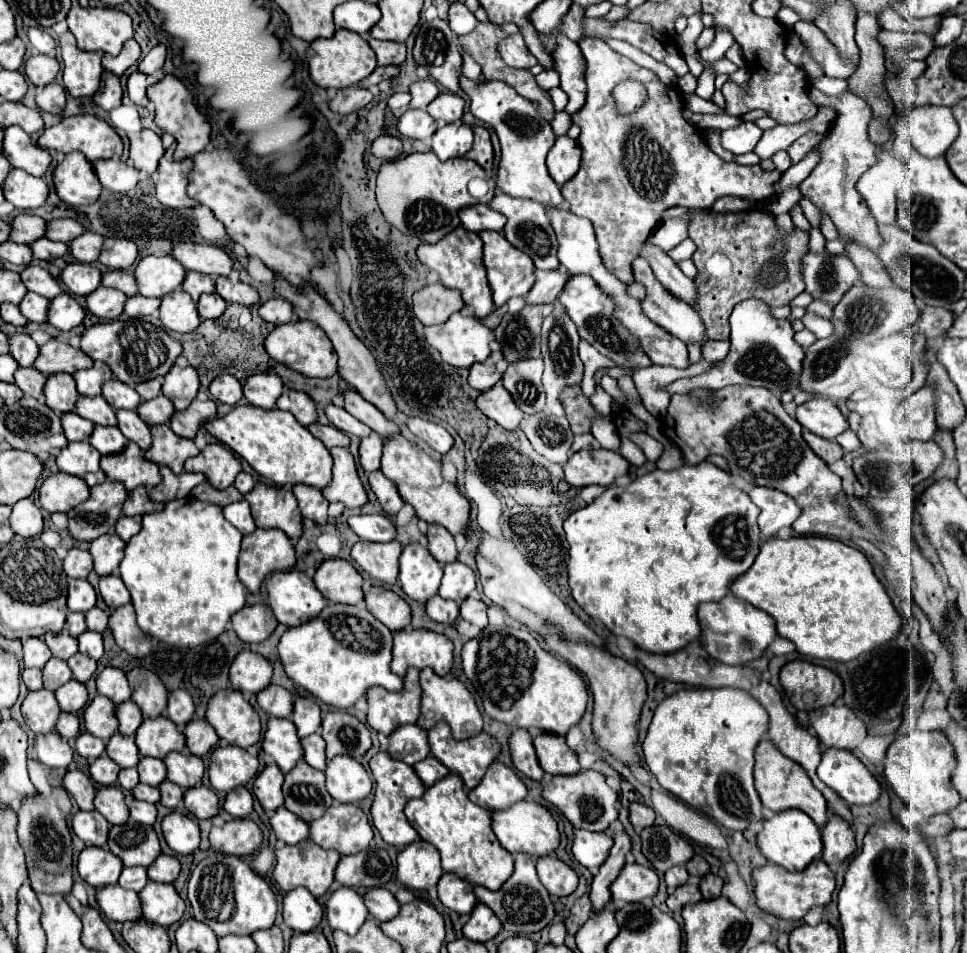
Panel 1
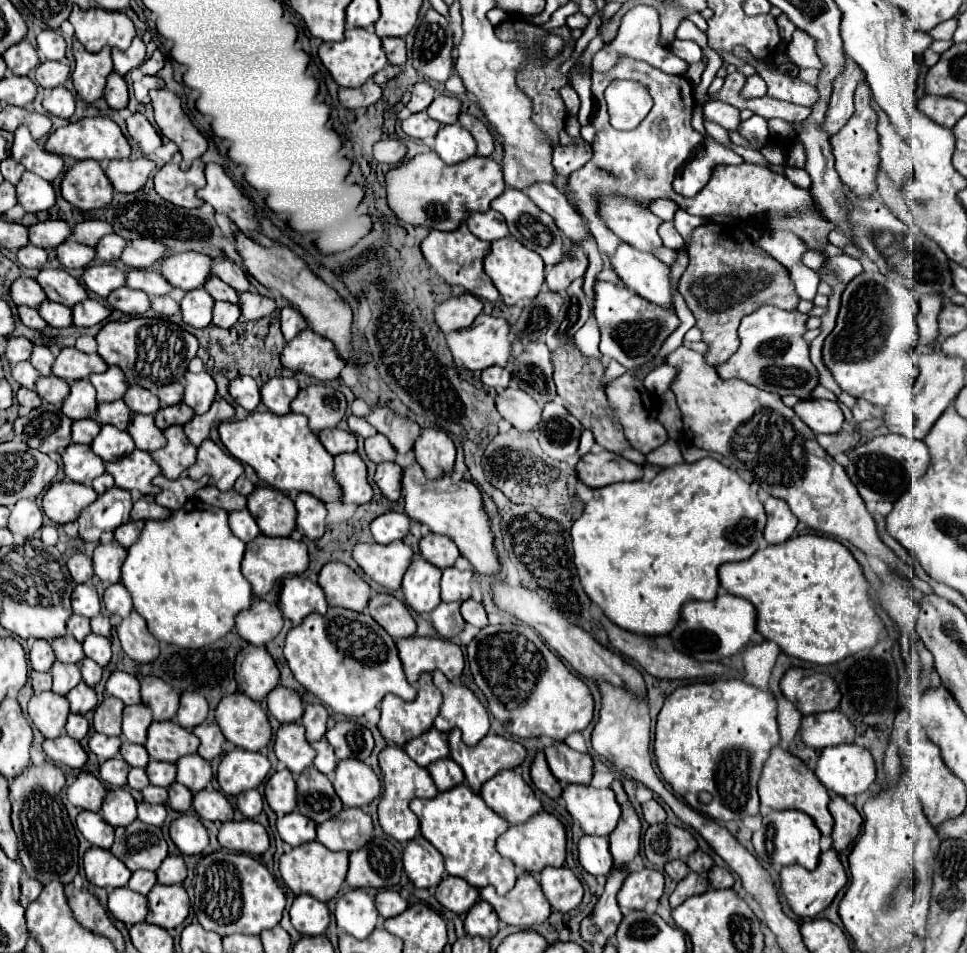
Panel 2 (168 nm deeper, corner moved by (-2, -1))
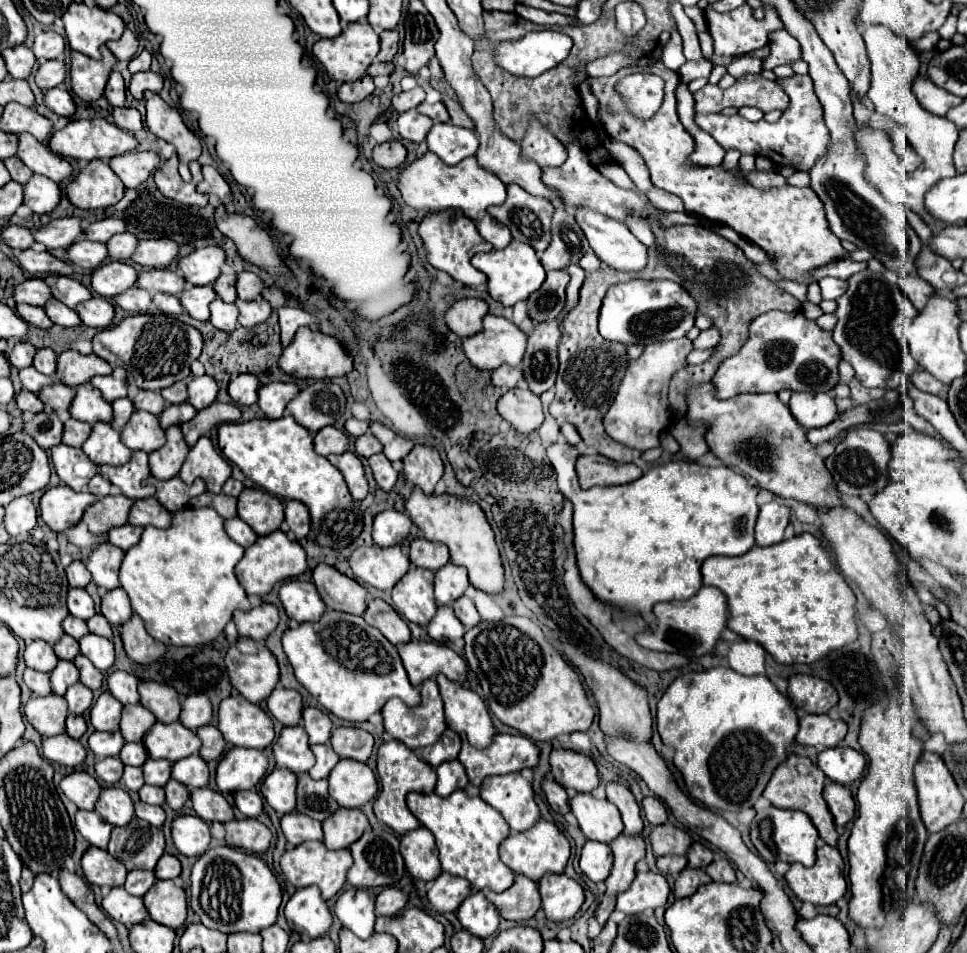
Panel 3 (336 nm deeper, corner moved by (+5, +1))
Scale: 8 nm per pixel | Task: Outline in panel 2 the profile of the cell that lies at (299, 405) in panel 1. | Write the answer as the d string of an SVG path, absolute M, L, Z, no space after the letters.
M311 384L299 392L299 398L291 402L291 410L305 414L309 428L317 434L325 428L335 428L345 412L347 400L345 394L327 384Z

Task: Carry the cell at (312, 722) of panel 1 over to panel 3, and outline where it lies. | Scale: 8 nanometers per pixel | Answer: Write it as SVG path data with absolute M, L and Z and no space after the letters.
M304 708L302 722L310 736L310 744L326 744L328 742L330 730L332 730L332 722L330 722L328 714L324 714L318 708Z

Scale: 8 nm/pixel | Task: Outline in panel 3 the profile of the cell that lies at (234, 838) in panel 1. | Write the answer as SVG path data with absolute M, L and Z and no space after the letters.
M246 818L246 820L232 820L224 824L226 828L226 842L228 846L242 848L252 854L262 854L268 850L272 832L258 820Z

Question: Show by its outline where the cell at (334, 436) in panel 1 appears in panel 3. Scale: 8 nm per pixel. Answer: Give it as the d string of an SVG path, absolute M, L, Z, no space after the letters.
M326 426L314 436L314 450L320 456L342 454L346 450L346 444L348 444L348 434L334 426Z

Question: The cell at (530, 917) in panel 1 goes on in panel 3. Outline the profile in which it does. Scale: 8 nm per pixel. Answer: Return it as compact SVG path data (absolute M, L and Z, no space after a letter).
M520 874L516 876L514 884L508 890L504 890L500 894L488 890L486 896L498 908L500 916L506 920L522 922L522 920L532 918L540 910L538 884Z

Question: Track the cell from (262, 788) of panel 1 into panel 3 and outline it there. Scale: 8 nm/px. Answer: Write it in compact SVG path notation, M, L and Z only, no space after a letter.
M274 768L264 778L260 792L264 800L276 810L276 814L284 816L296 806L296 774L288 768Z

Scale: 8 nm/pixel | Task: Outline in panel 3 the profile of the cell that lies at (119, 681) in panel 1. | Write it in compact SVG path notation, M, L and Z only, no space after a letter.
M114 672L108 676L108 690L110 694L120 700L124 706L126 704L138 704L140 696L136 692L136 686L138 686L138 678L134 674L128 674L128 672Z

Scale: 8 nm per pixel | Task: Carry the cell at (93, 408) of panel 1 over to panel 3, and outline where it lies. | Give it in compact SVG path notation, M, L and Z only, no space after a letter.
M116 398L116 400L110 402L110 406L112 406L112 412L114 412L114 418L112 418L110 426L116 428L116 430L122 430L126 426L126 422L130 420L132 412L134 412L132 402L128 398Z

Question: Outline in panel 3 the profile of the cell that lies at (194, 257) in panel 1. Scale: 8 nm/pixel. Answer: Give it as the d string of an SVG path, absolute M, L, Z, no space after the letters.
M240 272L236 276L236 290L238 298L254 300L254 296L258 296L262 290L262 280L254 272Z

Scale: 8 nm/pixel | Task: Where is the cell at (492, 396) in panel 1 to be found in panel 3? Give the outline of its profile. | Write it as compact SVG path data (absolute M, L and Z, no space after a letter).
M512 388L498 400L498 414L518 432L530 434L544 422L540 398L528 388Z

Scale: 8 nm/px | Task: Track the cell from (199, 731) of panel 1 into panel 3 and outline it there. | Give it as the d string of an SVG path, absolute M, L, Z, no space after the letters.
M206 724L202 728L198 728L198 738L202 740L202 748L200 748L200 756L208 762L208 760L214 760L218 758L222 752L224 752L224 738L222 738L222 732L212 726L212 724Z

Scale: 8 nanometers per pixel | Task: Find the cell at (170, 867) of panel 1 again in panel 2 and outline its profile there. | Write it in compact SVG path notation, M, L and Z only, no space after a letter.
M167 856L157 870L157 880L161 884L181 884L187 878L187 868L183 856Z

